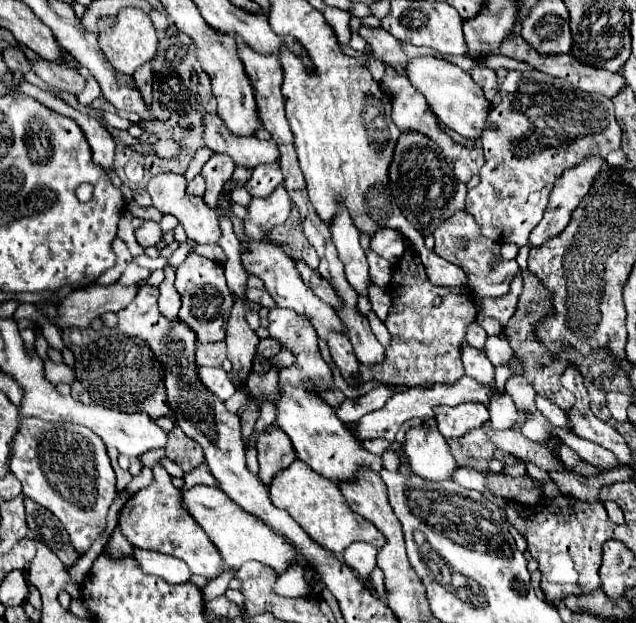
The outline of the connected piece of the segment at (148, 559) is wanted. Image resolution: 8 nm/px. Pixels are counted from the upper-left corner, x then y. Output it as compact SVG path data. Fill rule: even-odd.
M138 548L134 549L133 556L139 562L141 570L147 574L161 576L171 584L181 584L190 580L189 567L178 558Z

